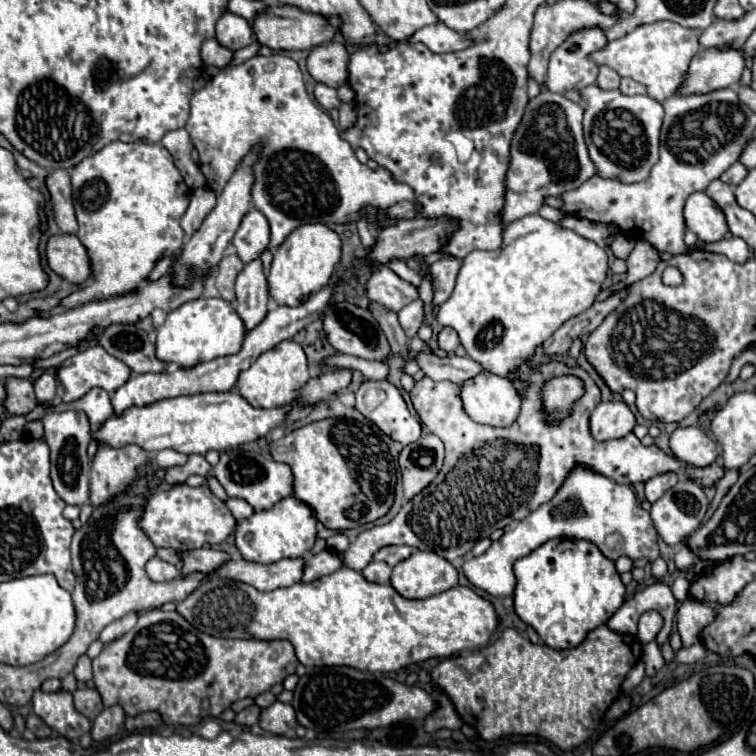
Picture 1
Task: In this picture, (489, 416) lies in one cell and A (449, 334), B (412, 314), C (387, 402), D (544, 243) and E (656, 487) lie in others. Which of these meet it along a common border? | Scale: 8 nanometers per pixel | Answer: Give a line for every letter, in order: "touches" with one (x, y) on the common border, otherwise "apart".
A: apart
B: apart
C: apart
D: touches (509, 379)
E: apart

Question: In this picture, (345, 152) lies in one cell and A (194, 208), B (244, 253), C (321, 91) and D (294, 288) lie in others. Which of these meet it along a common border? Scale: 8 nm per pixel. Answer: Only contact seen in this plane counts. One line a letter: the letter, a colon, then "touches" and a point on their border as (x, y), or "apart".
A: touches (211, 189)
B: touches (267, 222)
C: touches (320, 106)
D: touches (298, 226)

